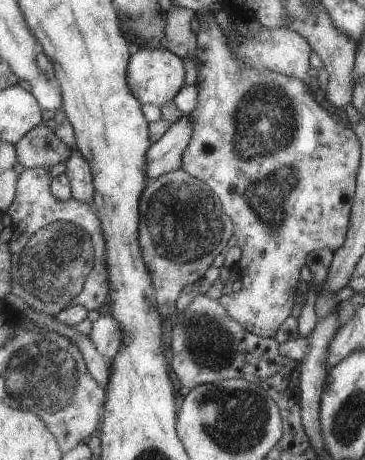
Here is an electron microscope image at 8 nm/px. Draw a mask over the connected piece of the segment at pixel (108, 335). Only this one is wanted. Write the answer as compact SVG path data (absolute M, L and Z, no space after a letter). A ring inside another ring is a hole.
M101 315L92 322L91 333L87 336L104 358L114 358L122 343L119 323L111 315Z

